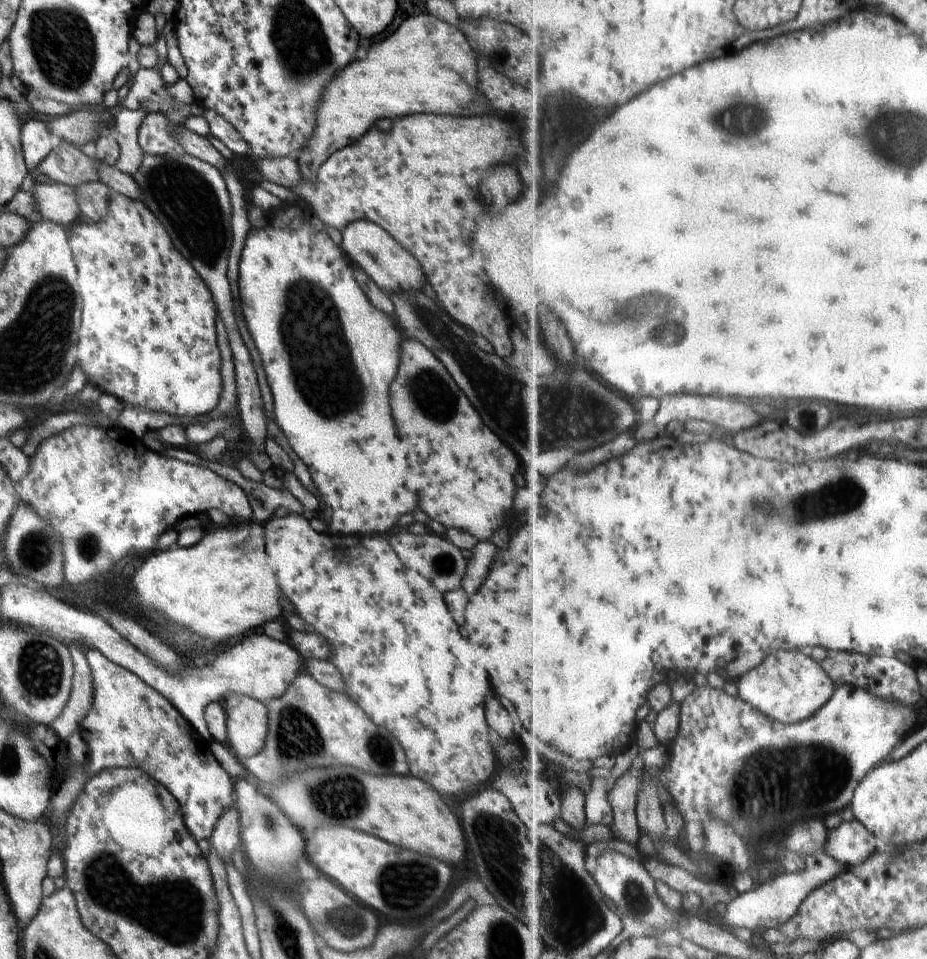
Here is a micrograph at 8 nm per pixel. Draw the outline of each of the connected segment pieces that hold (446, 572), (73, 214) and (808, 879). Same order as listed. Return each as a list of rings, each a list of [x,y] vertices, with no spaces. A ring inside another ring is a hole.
[[[397,528],[390,533],[390,536],[386,534],[386,540],[402,564],[429,580],[438,592],[442,594],[452,592],[461,586],[468,568],[468,554],[454,546],[444,536],[431,531],[424,535],[413,535],[406,529]]]
[[[33,182],[34,188],[30,190],[30,194],[36,200],[36,210],[42,218],[62,226],[78,219],[80,208],[74,192],[76,187],[54,182],[46,184]]]
[[[825,850],[820,851],[806,858],[806,870],[790,872],[784,869],[780,873],[775,873],[770,880],[757,883],[751,891],[740,893],[738,898],[732,901],[732,904],[727,905],[724,917],[717,916],[713,910],[711,912],[713,916],[717,917],[716,920],[722,921],[731,928],[742,927],[752,931],[756,928],[766,928],[765,930],[782,928],[800,912],[802,904],[814,890],[818,890],[820,886],[838,878],[845,870],[844,864],[835,856],[828,854]]]

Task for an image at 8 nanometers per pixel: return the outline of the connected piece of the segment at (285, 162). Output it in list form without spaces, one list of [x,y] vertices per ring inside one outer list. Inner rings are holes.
[[[289,157],[261,158],[258,162],[258,172],[265,180],[284,188],[294,188],[302,180],[297,160]]]

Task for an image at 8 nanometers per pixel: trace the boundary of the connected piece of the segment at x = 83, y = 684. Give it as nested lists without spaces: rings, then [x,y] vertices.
[[[72,641],[67,642],[66,645],[74,664],[70,698],[66,702],[66,708],[63,708],[62,714],[52,724],[49,724],[50,728],[56,732],[56,736],[63,741],[70,734],[79,732],[80,723],[92,708],[94,696],[92,672],[90,672],[84,652],[80,651]]]

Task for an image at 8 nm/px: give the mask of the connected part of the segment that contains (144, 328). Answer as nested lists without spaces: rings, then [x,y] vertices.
[[[112,192],[108,200],[108,210],[100,222],[84,221],[83,224],[74,224],[70,228],[69,246],[73,254],[73,261],[77,268],[79,291],[83,298],[81,312],[80,342],[76,348],[77,365],[82,368],[88,381],[98,386],[103,394],[112,394],[120,398],[125,405],[142,406],[152,412],[164,412],[174,416],[195,417],[206,415],[216,410],[220,396],[222,396],[222,356],[218,348],[216,316],[214,298],[204,284],[201,276],[194,270],[189,260],[186,260],[178,249],[174,248],[172,239],[162,222],[141,200],[130,200],[123,194]]]

